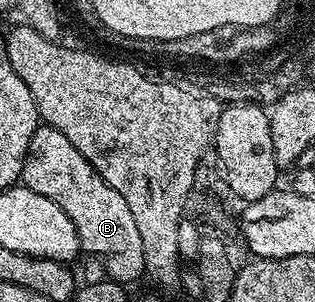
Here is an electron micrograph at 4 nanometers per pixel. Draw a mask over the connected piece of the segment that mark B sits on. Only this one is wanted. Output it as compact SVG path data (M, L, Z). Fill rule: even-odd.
M45 124L39 125L30 141L20 182L32 192L48 196L52 204L64 208L78 233L79 247L85 253L87 250L95 254L113 281L127 284L145 275L144 240L140 240L136 219L132 217L128 203L116 188L106 183L96 168L92 168L92 164L88 164L88 160L84 160L84 156L80 156L80 152L76 152L76 144L72 144L64 132Z

